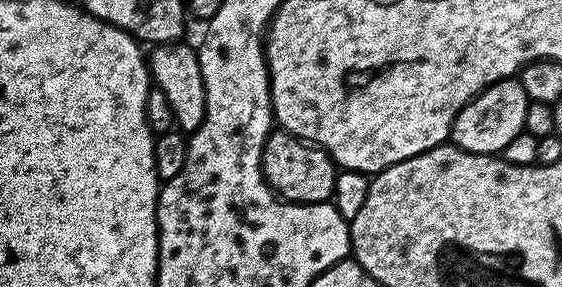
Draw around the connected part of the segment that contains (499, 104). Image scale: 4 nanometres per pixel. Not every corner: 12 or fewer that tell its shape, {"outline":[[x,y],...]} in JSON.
{"outline":[[518,79],[477,93],[451,124],[450,143],[486,156],[523,131]]}

